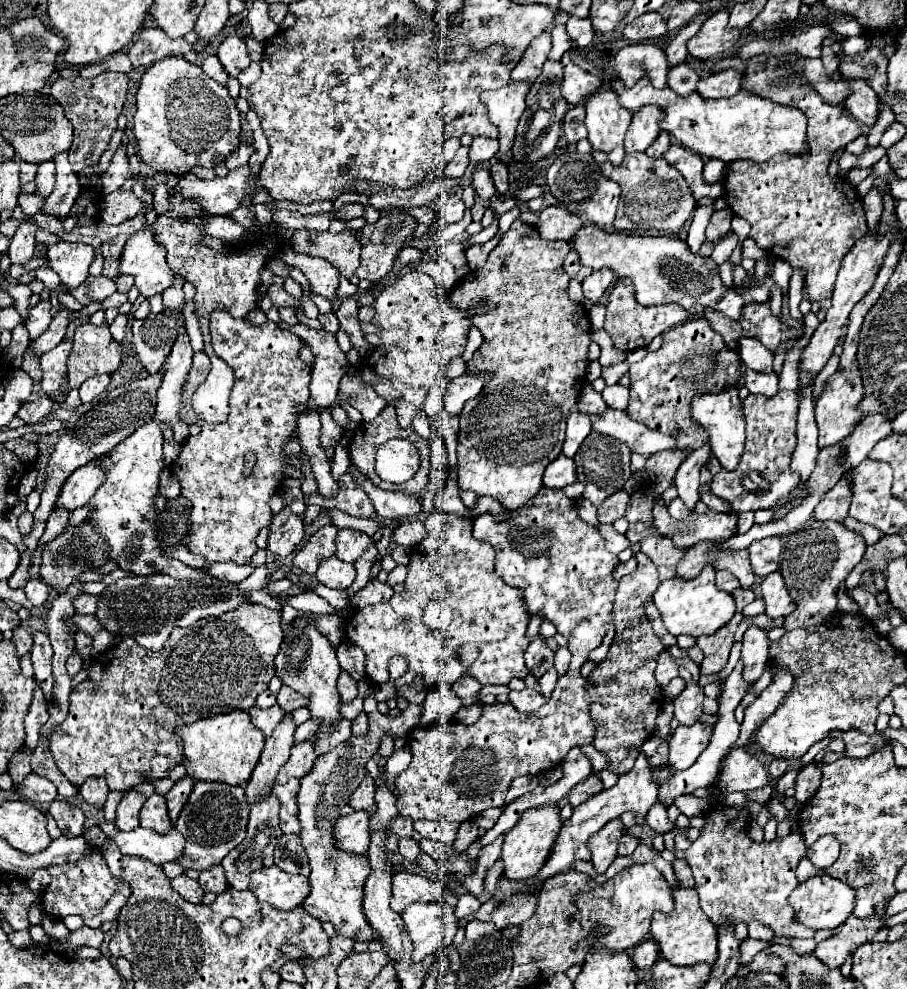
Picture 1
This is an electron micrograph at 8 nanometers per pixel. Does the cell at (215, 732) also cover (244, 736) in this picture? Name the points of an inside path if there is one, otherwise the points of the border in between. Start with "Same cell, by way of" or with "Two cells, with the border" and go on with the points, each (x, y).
Same cell, by way of (230, 731)

